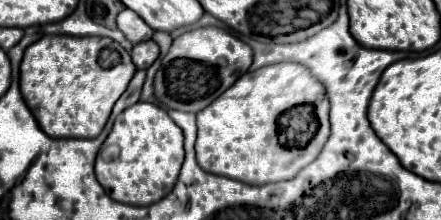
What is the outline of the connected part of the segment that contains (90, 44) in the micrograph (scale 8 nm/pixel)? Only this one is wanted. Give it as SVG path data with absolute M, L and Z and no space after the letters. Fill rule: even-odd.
M46 35L34 45L30 45L24 53L22 65L20 65L20 91L24 97L24 103L28 105L30 113L38 121L40 129L48 137L80 137L80 139L92 139L102 129L104 123L116 103L116 99L126 91L130 79L134 77L136 67L130 59L130 53L122 49L116 41L106 37L70 37L70 35ZM104 49L110 49L110 63L102 63L100 55Z

